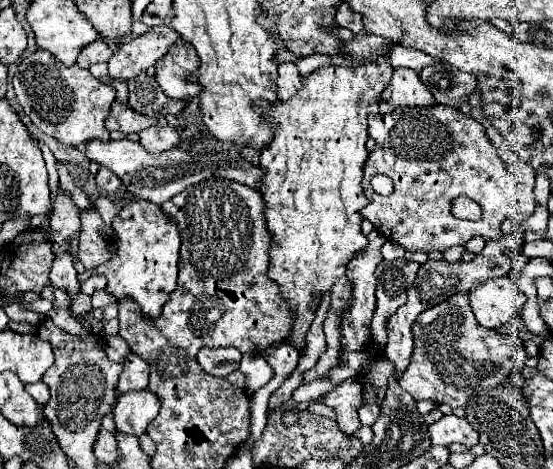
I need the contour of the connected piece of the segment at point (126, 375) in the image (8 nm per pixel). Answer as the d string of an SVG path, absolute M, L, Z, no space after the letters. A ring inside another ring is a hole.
M127 354L123 362L123 372L119 376L117 392L131 392L131 390L143 390L149 382L149 366L139 358L137 354Z

